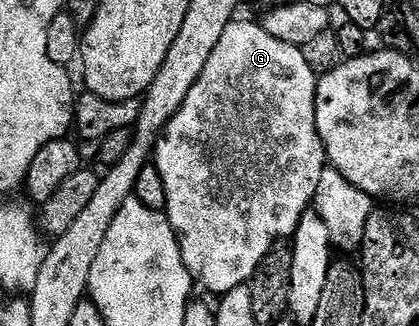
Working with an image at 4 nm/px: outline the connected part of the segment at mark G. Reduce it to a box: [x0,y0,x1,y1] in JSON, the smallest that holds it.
[152,20,328,296]

